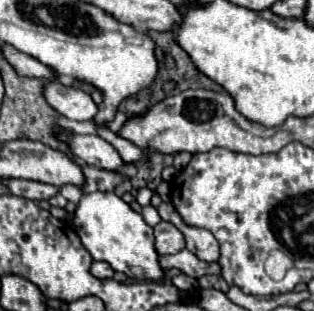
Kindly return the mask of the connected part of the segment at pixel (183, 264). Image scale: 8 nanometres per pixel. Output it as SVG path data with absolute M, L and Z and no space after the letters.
M182 250L172 256L162 256L160 264L164 270L168 268L178 268L182 274L190 278L200 278L204 274L220 274L220 266L216 262L202 262L198 260L190 250Z

